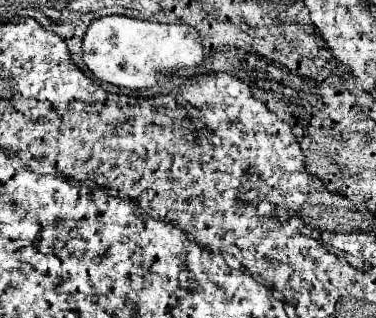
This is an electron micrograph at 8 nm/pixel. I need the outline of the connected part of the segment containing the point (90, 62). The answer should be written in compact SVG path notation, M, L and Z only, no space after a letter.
M107 15L89 25L83 37L81 57L97 79L117 87L143 89L163 85L169 81L167 73L175 73L181 67L199 67L205 61L205 49L199 33L189 25L165 25L123 15Z

